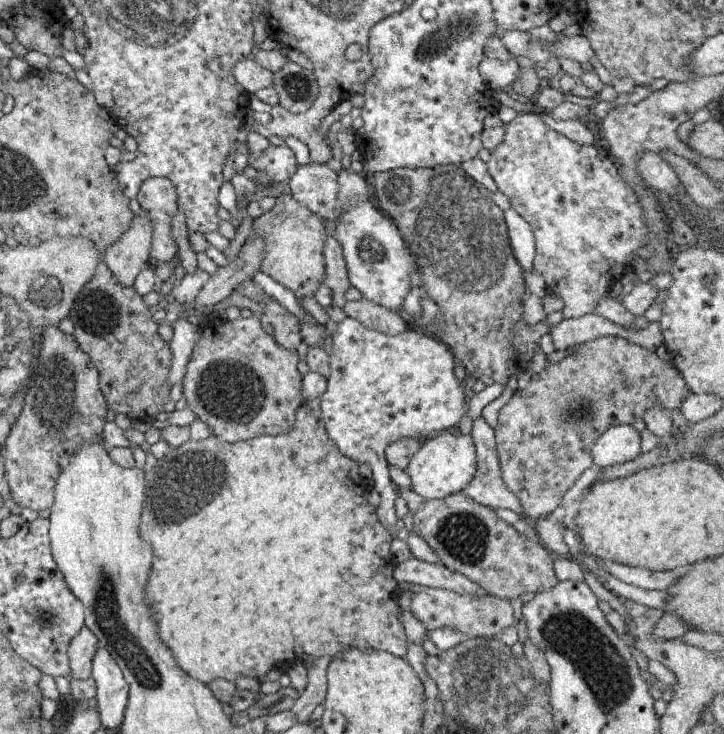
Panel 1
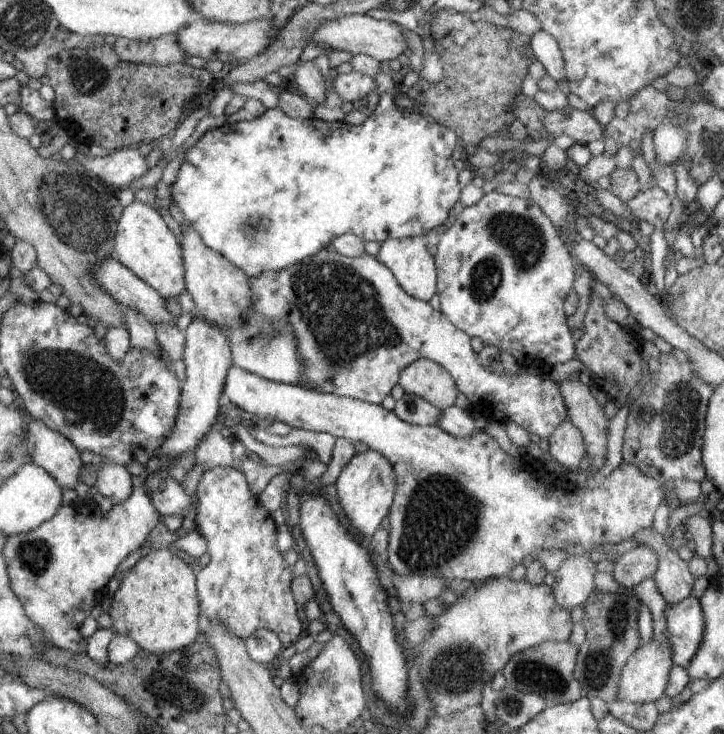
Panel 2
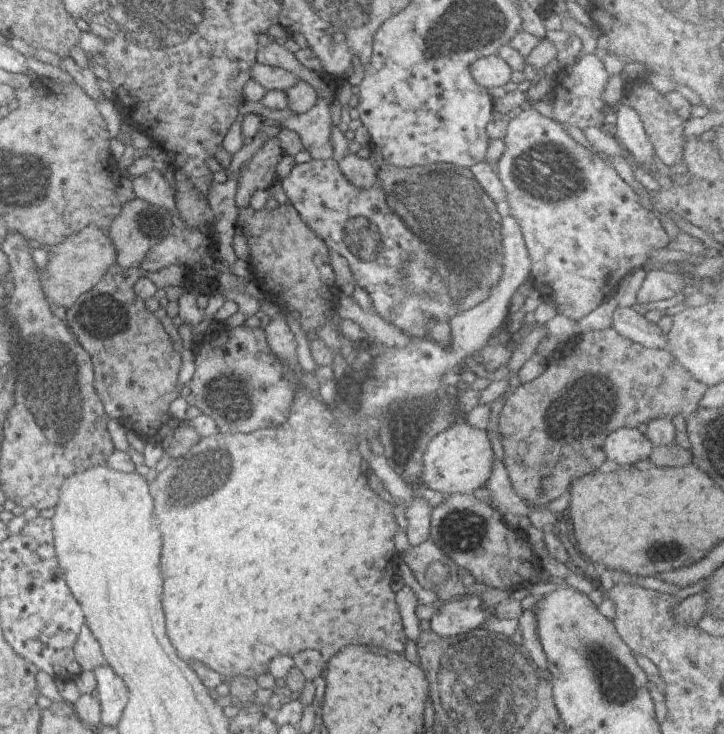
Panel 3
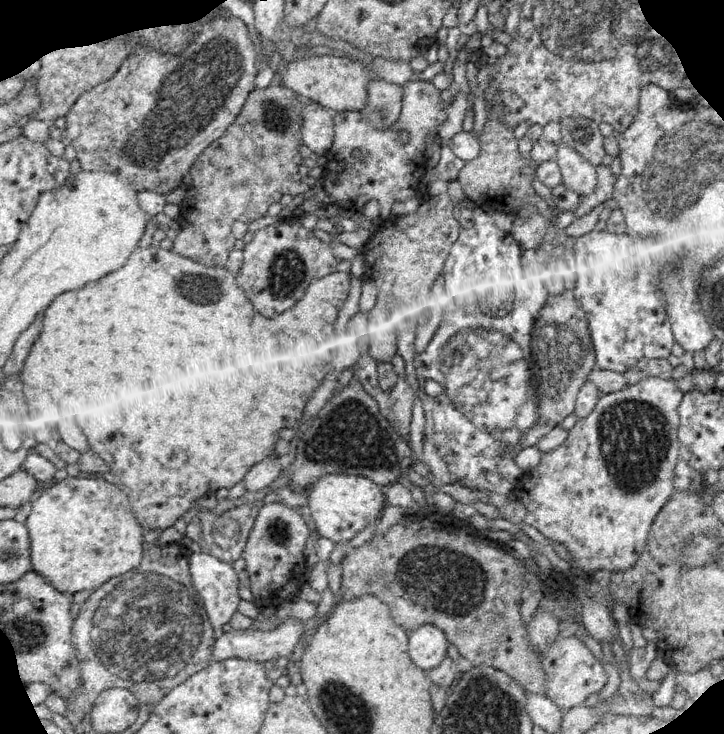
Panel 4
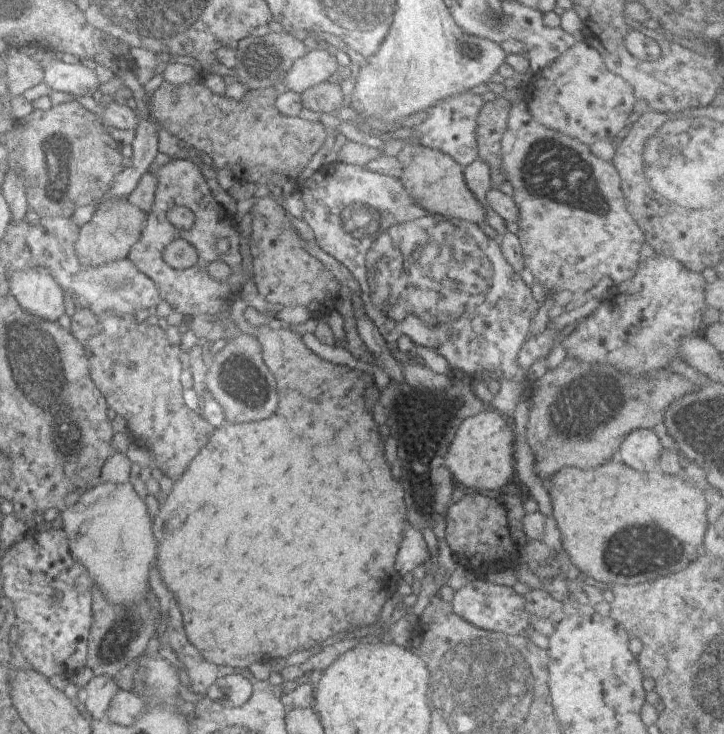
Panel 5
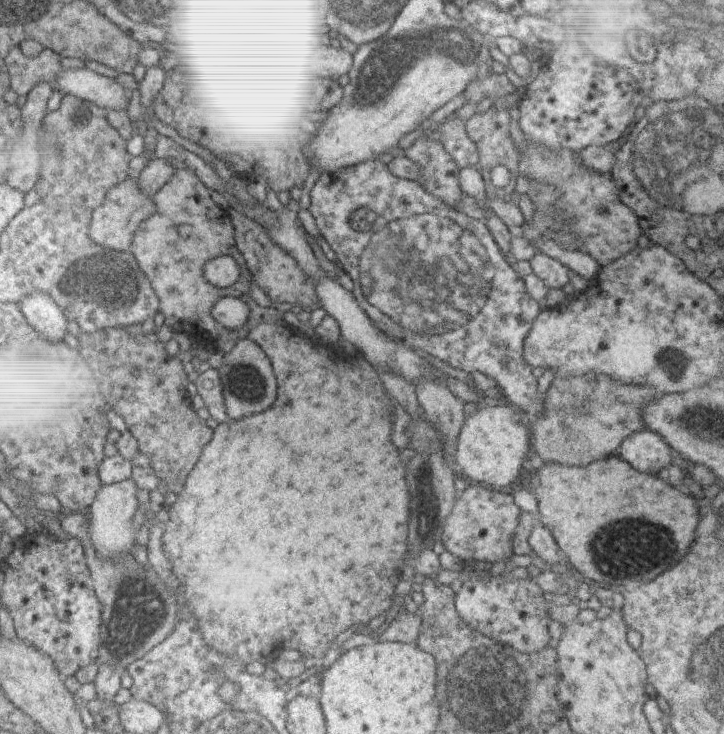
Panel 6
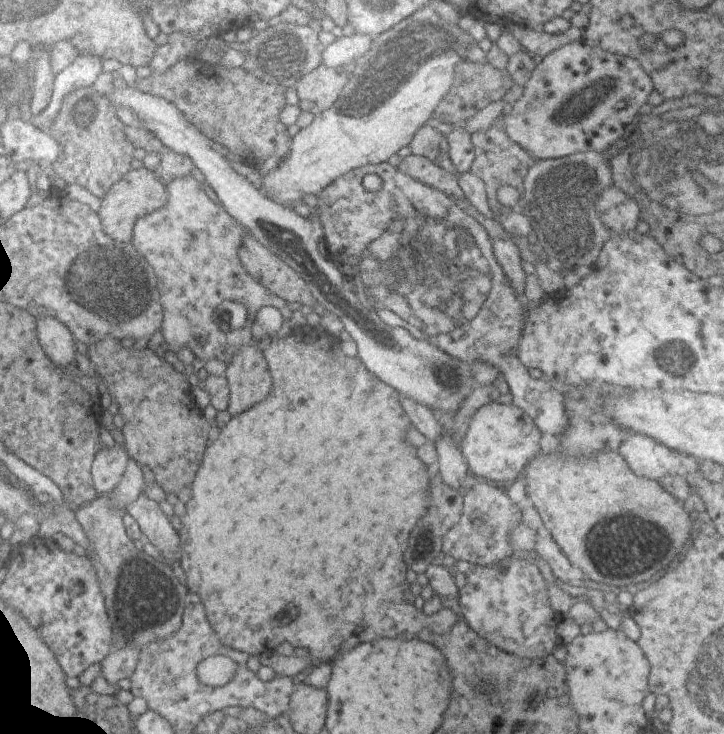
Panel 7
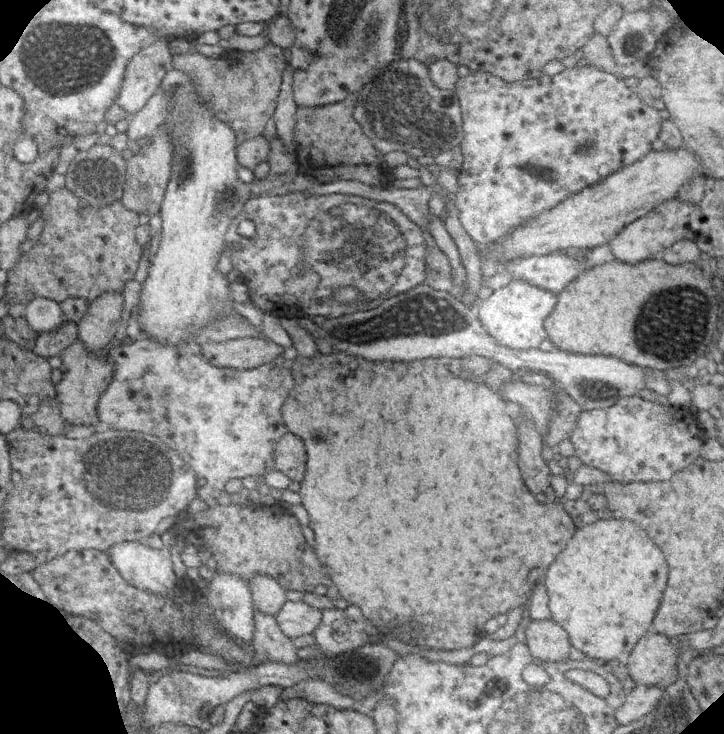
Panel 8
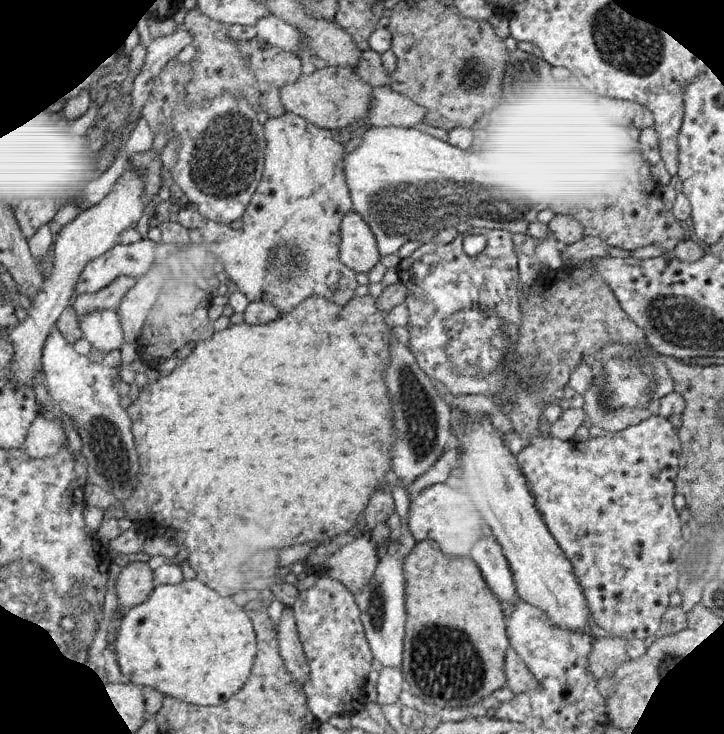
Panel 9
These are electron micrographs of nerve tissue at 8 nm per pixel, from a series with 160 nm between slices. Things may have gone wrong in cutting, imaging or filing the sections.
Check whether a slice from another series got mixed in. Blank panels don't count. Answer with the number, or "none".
2

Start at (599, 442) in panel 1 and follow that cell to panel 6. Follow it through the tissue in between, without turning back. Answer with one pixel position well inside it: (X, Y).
(647, 452)

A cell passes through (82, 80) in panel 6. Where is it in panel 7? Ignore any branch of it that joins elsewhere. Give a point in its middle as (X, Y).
(419, 370)

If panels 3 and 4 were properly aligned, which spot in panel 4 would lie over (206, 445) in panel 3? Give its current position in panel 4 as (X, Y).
(211, 269)

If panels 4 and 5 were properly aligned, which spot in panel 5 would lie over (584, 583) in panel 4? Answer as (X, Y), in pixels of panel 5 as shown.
(655, 282)

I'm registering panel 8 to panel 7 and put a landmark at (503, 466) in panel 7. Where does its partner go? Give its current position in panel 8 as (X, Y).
(533, 345)

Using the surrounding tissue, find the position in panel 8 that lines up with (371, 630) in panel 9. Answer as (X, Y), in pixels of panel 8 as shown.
(624, 393)

